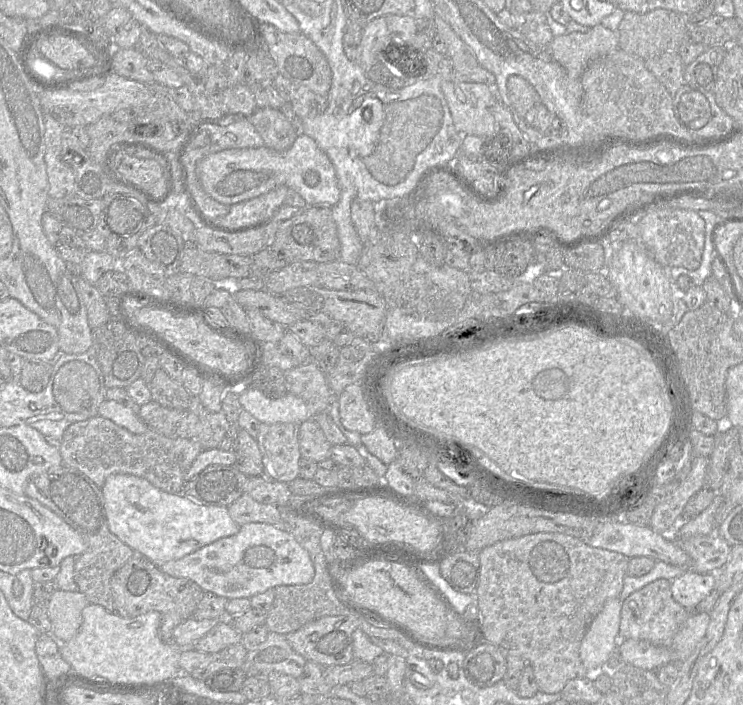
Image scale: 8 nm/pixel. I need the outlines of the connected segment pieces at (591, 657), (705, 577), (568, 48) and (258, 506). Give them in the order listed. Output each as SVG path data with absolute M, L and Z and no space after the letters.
M619 597L607 600L588 627L579 649L587 672L604 671L610 654L618 647L621 609Z
M693 570L671 581L674 600L689 611L704 600L715 589L716 579L712 573L699 574Z
M598 24L588 32L572 32L554 37L548 45L551 56L561 64L568 76L580 79L595 58L619 49L618 31Z
M246 493L229 505L228 512L231 518L241 526L248 523L282 525L282 509L258 502Z

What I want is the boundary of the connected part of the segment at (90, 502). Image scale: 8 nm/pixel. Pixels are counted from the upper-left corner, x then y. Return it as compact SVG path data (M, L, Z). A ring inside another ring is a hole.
M62 464L32 476L27 482L25 495L52 510L82 537L85 543L84 552L72 556L75 557L73 576L78 591L90 604L97 604L109 612L115 612L110 580L134 555L134 551L109 530L101 488L79 470Z

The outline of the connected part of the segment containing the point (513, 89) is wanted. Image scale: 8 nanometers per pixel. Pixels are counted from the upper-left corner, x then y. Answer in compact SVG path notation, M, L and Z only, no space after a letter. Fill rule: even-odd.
M511 75L507 80L507 90L512 106L529 125L539 131L550 128L551 113L526 79Z

